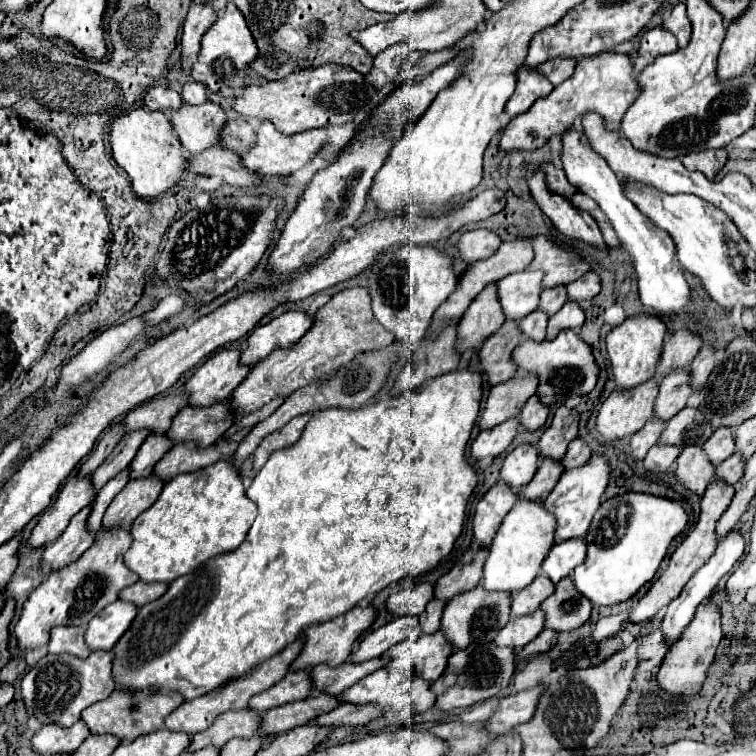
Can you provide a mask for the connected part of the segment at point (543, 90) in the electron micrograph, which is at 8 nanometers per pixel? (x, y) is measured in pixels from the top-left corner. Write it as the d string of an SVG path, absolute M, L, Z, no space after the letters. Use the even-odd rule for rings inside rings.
M522 68L518 72L518 84L512 94L512 98L506 104L506 114L508 116L518 116L524 114L538 98L546 96L552 92L552 84L546 76L540 76L536 68Z

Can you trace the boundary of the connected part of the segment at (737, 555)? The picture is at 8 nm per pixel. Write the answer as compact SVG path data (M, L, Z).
M738 524L732 532L728 532L728 536L726 536L724 540L718 542L718 548L716 548L716 552L712 554L712 558L706 560L706 564L704 564L702 568L698 568L698 572L692 574L692 578L688 580L688 584L684 586L684 590L680 592L680 596L674 598L674 600L668 604L666 616L664 616L664 622L662 622L662 632L664 632L666 640L668 640L668 644L672 644L672 642L676 642L676 640L680 638L680 634L684 632L684 628L686 628L686 626L690 624L690 620L694 618L694 612L696 612L696 608L700 606L700 602L702 602L704 598L708 598L708 596L714 592L716 584L718 584L724 576L728 576L728 574L732 572L732 568L736 566L736 562L738 562L738 560L742 558L742 554L744 554L744 546L746 546L746 542L744 542L744 538L742 538L742 534L740 534L740 524Z

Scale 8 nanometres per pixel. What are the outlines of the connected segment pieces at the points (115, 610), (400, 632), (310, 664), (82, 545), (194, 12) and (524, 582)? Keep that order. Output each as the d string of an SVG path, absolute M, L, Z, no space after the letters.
M116 600L98 612L86 630L86 642L90 650L110 650L120 636L130 628L138 606L126 600Z
M398 616L384 624L378 630L372 630L362 642L356 654L352 654L352 662L364 662L370 658L382 656L390 646L406 640L410 636L412 626L412 638L422 636L422 628L418 624L418 616Z
M356 606L352 610L348 610L344 616L338 616L336 620L324 622L324 624L314 624L312 628L306 628L306 642L304 648L300 652L300 656L294 660L294 664L290 666L290 670L304 670L304 668L314 668L316 664L330 664L330 666L338 666L342 662L346 662L346 658L350 656L350 648L356 642L356 638L368 630L372 626L372 622L376 620L376 610L374 606Z
M92 504L84 506L76 516L72 516L70 524L66 526L66 530L60 534L60 538L46 546L44 556L42 556L42 568L50 566L52 570L62 568L74 560L78 560L82 556L84 550L88 550L88 546L92 546L96 534L92 530L86 528L86 520L92 512Z
M192 2L188 8L186 22L182 26L182 60L192 62L200 52L200 38L216 20L216 10L208 4Z
M520 498L504 518L500 532L490 544L490 554L486 558L480 584L486 590L494 592L504 592L504 590L516 592L526 588L540 574L540 566L548 556L550 548L554 546L554 530L556 530L556 518L544 508L542 500L534 502Z

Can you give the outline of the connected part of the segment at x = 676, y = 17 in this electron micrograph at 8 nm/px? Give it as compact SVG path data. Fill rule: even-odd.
M684 2L674 6L670 18L664 22L664 28L678 38L678 46L680 48L688 46L688 40L692 36L692 22L690 22L690 18L686 14L686 4Z

